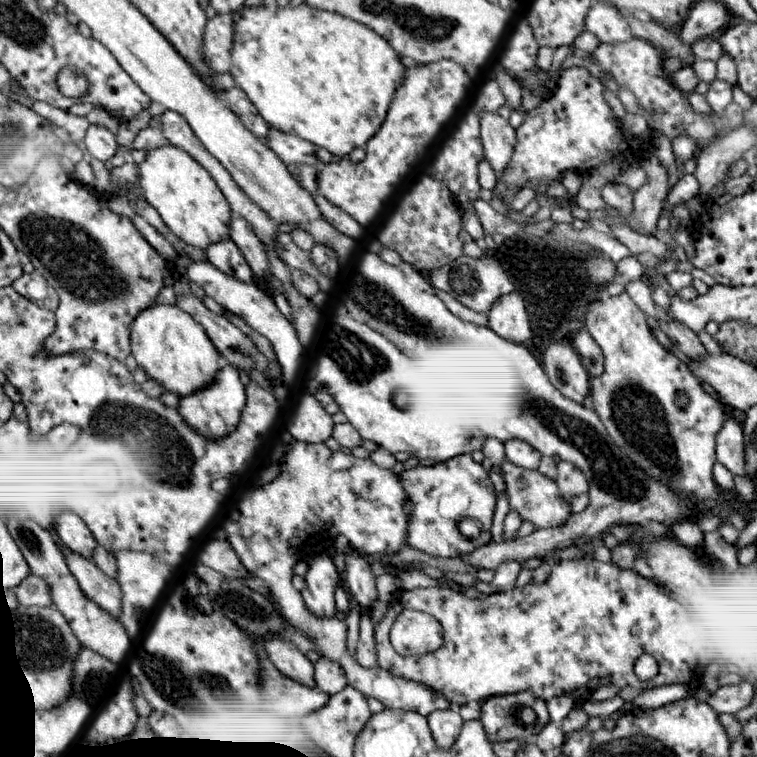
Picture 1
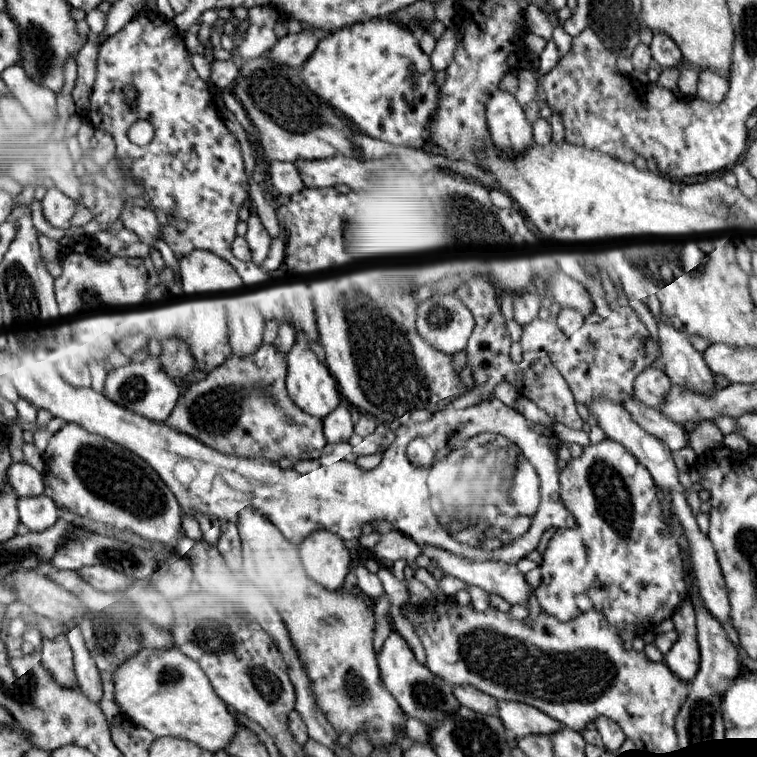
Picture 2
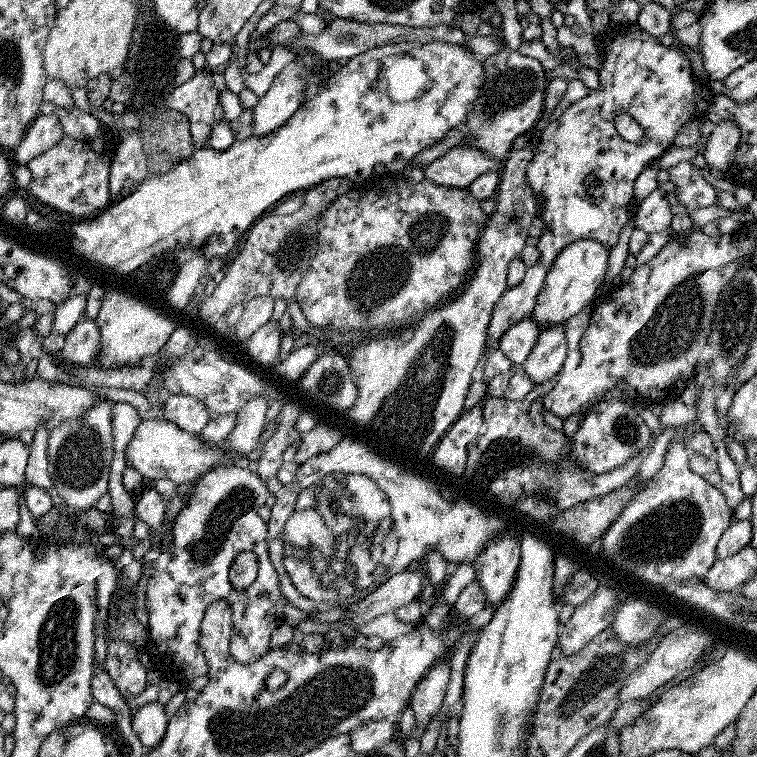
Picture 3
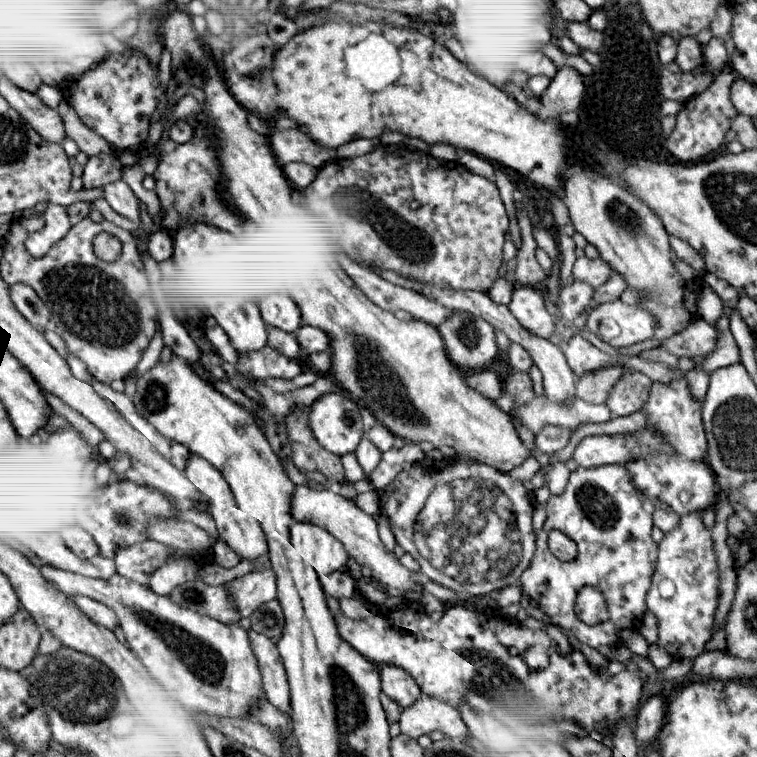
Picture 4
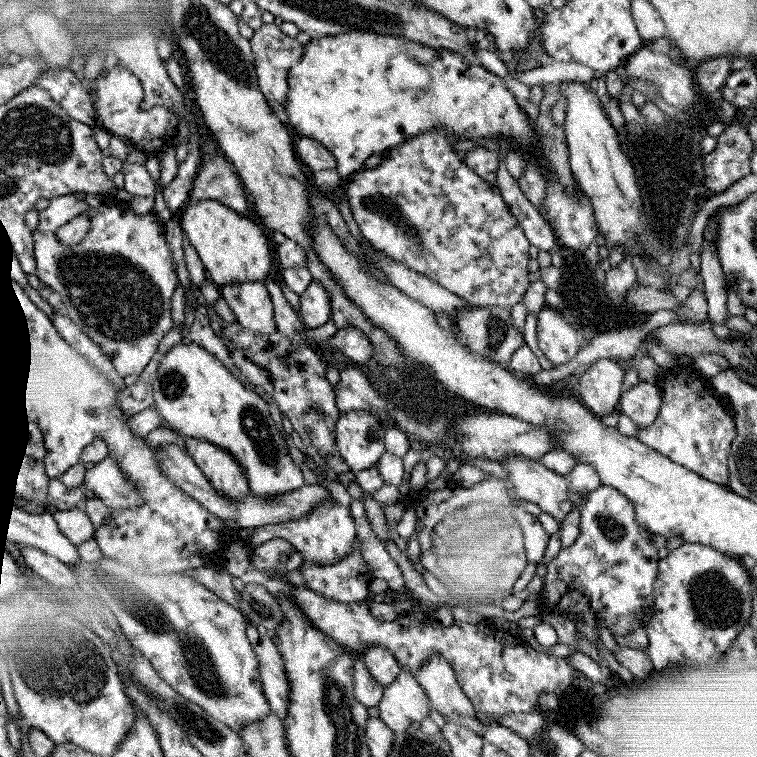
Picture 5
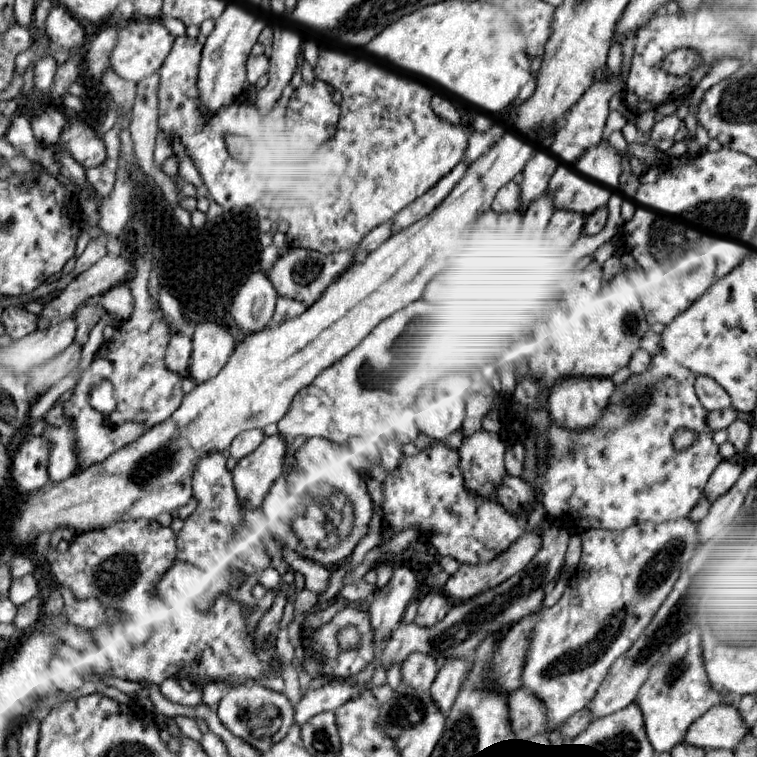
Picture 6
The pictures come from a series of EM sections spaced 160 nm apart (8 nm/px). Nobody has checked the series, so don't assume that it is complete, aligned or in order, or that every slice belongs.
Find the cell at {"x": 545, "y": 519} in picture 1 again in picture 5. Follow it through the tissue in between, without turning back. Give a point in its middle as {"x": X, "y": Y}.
{"x": 533, "y": 482}

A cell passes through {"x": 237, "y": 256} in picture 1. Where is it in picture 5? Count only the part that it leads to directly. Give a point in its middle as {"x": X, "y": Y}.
{"x": 250, "y": 302}

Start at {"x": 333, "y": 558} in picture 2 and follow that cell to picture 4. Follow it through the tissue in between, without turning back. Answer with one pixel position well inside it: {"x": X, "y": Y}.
{"x": 316, "y": 554}

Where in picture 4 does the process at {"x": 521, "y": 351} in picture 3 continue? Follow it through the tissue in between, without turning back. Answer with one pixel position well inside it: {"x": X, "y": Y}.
{"x": 277, "y": 311}

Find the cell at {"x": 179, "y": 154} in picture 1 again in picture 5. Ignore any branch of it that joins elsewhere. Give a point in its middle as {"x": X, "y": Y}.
{"x": 232, "y": 248}

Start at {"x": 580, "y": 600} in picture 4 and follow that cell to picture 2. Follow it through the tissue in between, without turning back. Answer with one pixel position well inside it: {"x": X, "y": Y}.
{"x": 574, "y": 671}

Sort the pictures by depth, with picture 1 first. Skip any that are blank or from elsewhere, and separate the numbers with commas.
1, 6, 5, 4, 3, 2

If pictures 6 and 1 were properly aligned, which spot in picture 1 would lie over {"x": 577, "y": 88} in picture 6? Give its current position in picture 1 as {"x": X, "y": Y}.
{"x": 196, "y": 108}

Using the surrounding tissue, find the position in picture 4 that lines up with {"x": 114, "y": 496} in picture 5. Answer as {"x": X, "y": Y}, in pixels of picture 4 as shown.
{"x": 121, "y": 516}

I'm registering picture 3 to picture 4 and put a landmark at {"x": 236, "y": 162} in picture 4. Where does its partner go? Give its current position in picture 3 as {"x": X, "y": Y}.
{"x": 553, "y": 170}

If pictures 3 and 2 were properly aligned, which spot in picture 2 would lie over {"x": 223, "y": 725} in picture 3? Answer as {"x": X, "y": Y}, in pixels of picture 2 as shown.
{"x": 596, "y": 670}

